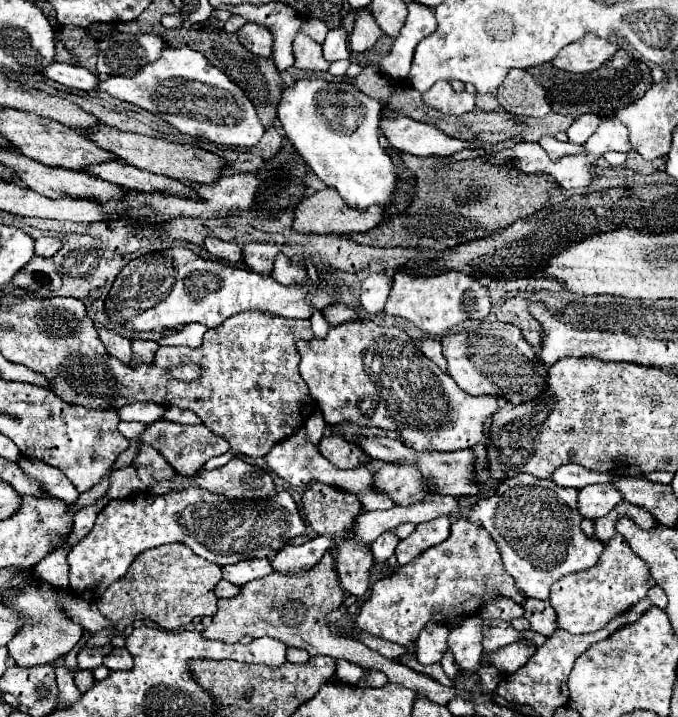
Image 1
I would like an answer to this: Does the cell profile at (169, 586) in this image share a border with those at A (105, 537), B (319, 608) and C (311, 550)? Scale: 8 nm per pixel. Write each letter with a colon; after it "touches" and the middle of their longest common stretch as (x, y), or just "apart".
A: touches (159, 546)
B: touches (216, 606)
C: apart

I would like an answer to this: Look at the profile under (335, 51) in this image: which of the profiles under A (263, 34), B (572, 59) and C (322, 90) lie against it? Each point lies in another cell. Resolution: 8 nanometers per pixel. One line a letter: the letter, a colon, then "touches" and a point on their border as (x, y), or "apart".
A: apart
B: apart
C: apart

